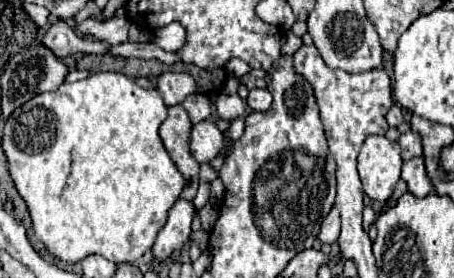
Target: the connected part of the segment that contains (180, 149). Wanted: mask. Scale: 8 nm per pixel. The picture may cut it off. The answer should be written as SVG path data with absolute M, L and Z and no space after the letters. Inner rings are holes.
M181 105L169 107L169 117L163 121L159 135L165 143L167 153L175 161L179 173L185 177L187 185L181 193L183 199L193 199L199 187L199 163L189 151L189 137L191 137L191 121L189 115Z

